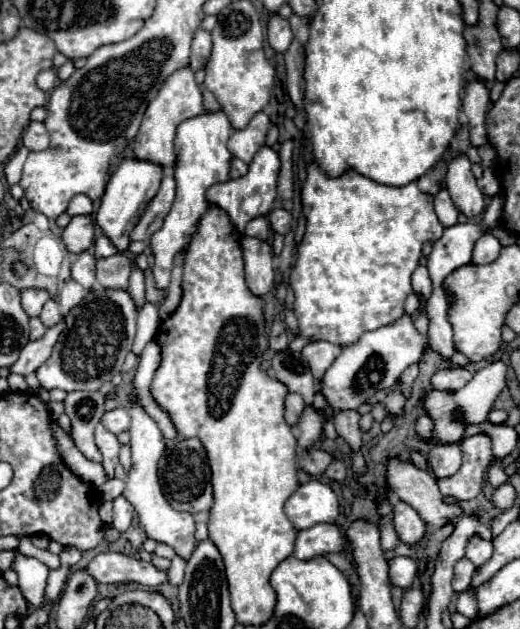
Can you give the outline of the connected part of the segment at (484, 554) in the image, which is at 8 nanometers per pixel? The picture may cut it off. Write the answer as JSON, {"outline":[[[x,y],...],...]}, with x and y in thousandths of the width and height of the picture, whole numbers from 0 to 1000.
{"outline":[[[906,855],[902,868],[898,868],[898,887],[913,897],[913,900],[929,900],[948,881],[948,868],[944,862],[933,862],[925,855]]]}

